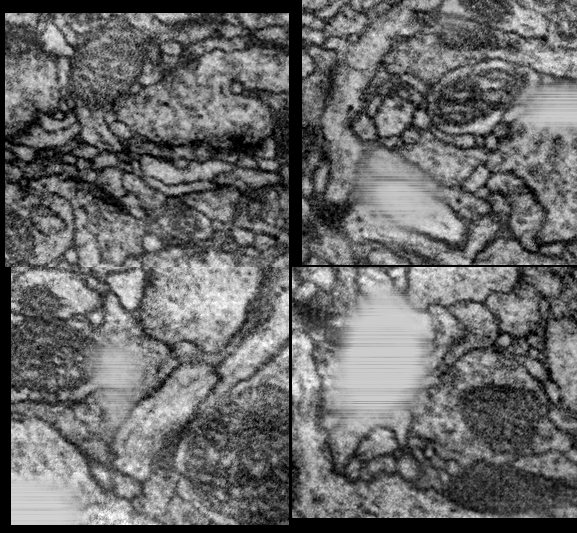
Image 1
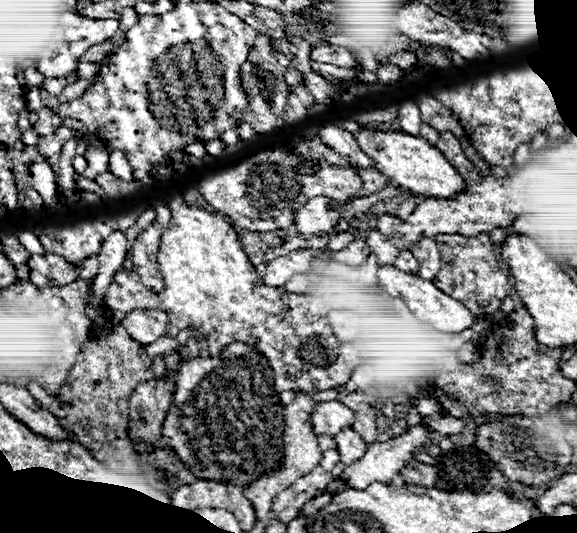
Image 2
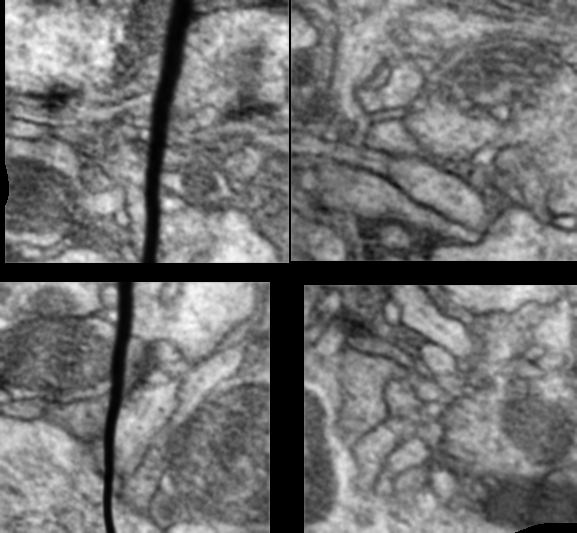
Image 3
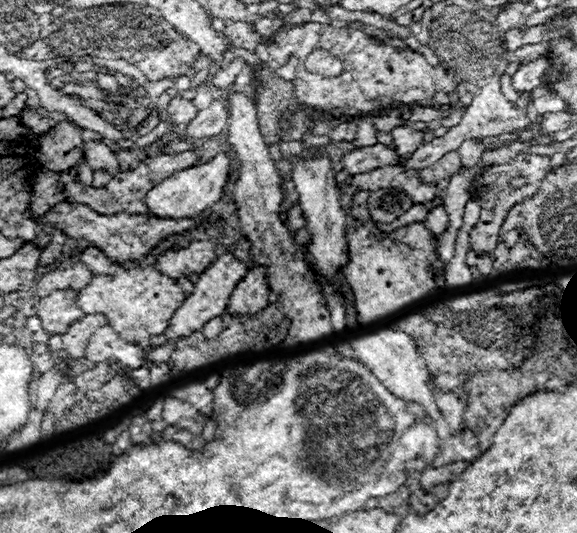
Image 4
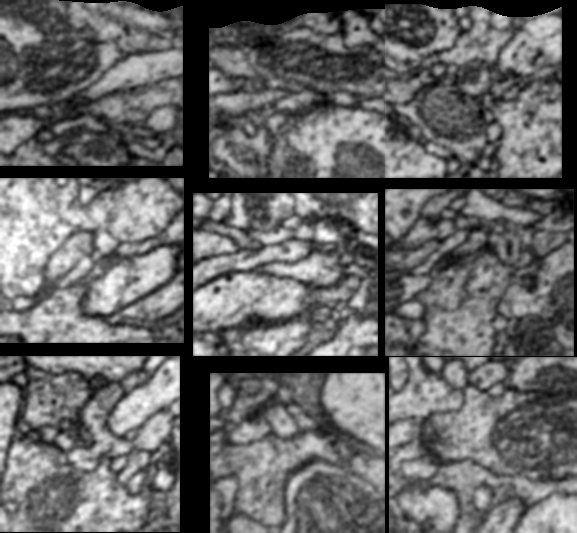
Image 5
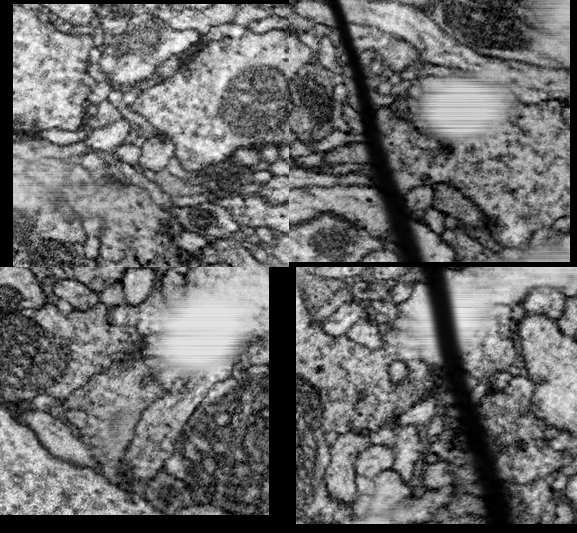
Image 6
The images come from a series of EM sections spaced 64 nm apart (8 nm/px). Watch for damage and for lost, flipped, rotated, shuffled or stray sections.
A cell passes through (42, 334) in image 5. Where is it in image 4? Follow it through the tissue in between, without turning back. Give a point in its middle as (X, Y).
(140, 303)

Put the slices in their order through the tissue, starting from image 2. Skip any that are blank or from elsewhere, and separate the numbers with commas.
2, 6, 5, 3, 1, 4

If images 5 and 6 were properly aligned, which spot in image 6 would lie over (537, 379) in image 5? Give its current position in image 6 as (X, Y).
(24, 294)

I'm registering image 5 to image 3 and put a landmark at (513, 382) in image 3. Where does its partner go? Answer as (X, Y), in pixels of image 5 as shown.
(83, 450)

